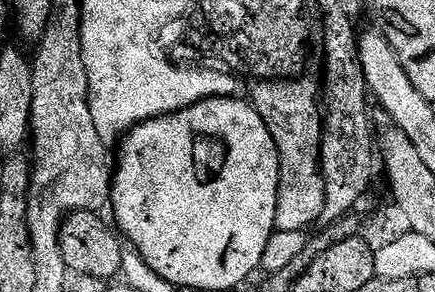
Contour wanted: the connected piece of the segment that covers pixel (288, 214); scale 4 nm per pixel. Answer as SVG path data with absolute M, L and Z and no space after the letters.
M257 80L252 84L254 86L251 104L255 112L263 116L263 124L267 124L267 132L271 132L271 140L275 140L275 148L279 152L279 196L275 208L276 230L279 232L308 231L309 226L322 221L325 213L325 178L321 174L322 87L320 85L278 84L273 80Z

